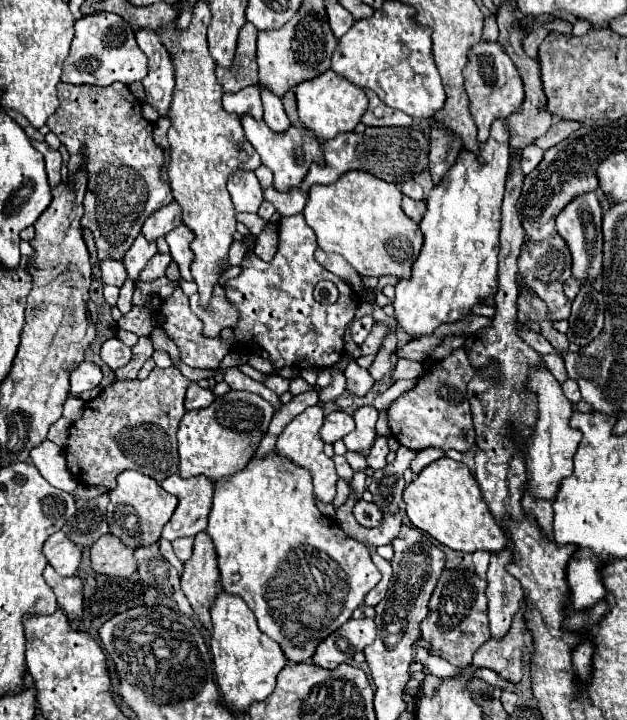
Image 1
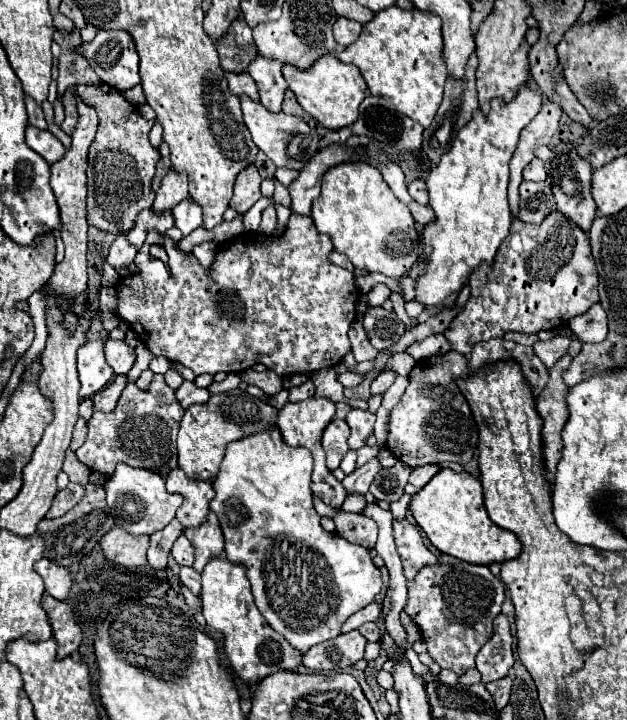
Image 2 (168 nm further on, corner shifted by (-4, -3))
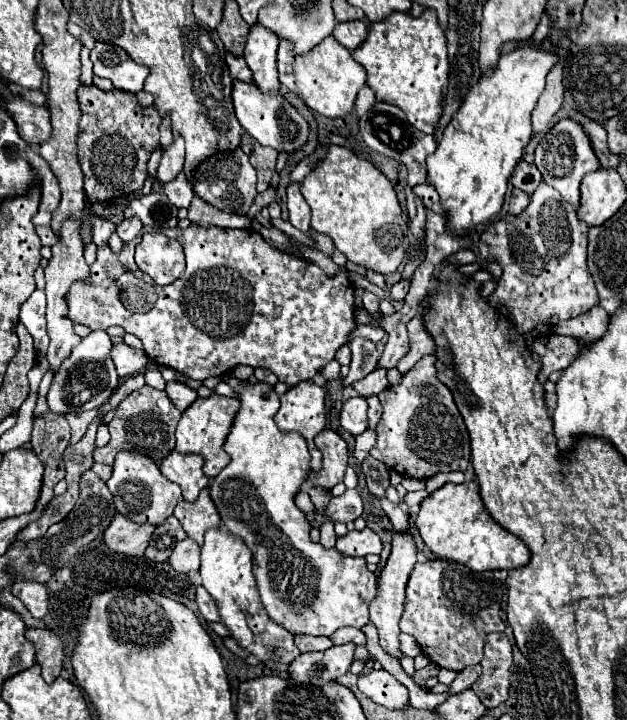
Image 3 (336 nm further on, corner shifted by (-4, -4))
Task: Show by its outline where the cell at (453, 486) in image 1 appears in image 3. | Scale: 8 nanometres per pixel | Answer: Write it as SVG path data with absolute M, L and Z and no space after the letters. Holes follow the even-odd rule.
M447 483L431 493L423 503L415 521L421 539L439 559L451 559L467 565L473 571L495 571L523 567L531 559L529 547L503 529L491 515L487 515L479 491L467 485Z

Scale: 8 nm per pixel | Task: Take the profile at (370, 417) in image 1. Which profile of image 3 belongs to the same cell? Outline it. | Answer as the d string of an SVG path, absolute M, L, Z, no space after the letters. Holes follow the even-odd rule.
M363 397L347 399L341 407L339 421L351 435L361 435L367 429L367 401Z

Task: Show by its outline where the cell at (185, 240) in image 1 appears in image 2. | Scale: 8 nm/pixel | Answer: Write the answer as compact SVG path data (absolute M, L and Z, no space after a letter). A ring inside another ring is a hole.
M185 200L173 208L175 228L183 232L183 236L189 236L195 228L201 226L201 208L193 200Z

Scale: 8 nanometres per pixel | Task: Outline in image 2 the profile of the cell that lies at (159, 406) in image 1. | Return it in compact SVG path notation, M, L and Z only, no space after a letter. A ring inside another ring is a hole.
M155 374L147 390L127 384L113 412L93 412L91 420L87 422L87 438L75 454L91 472L107 478L115 474L115 466L119 462L133 468L151 470L165 478L177 468L177 432L183 412L185 410L175 400L175 390L165 382L163 374Z

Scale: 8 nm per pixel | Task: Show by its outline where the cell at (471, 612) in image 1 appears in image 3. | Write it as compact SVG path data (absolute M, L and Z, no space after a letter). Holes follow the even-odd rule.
M433 559L433 561L419 561L407 583L407 601L405 613L399 621L403 633L415 637L421 645L423 653L439 667L451 671L463 671L469 665L477 665L483 659L483 641L491 631L503 631L505 623L501 619L501 597L503 597L503 583L495 579L493 571L475 573L469 567L457 561Z

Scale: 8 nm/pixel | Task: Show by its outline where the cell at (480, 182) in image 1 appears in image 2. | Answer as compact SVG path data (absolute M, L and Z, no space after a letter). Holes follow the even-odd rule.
M527 84L509 104L493 100L491 112L487 116L475 112L473 120L459 130L449 152L441 156L439 166L431 168L427 188L435 220L423 228L425 272L415 280L415 300L425 312L437 314L441 308L449 306L453 296L467 284L473 270L483 262L489 266L493 264L495 252L507 238L511 226L507 206L509 160L517 148L519 132L537 116L541 104L541 94Z

